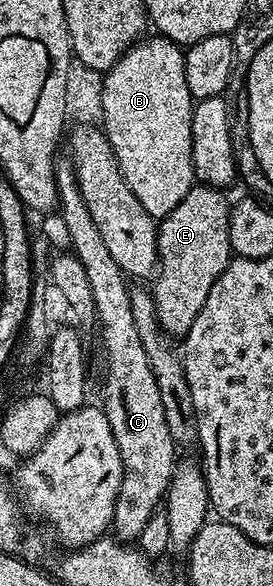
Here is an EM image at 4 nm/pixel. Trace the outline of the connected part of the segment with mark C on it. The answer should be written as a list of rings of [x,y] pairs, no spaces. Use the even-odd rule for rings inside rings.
[[[62,158],[55,163],[54,177],[58,191],[57,211],[62,214],[71,238],[70,248],[73,256],[87,271],[92,297],[95,302],[97,327],[102,328],[102,348],[106,351],[106,404],[104,411],[108,426],[116,438],[122,463],[120,494],[116,498],[112,532],[123,542],[137,541],[144,530],[148,518],[159,511],[166,492],[170,489],[170,479],[176,463],[176,445],[172,434],[168,434],[168,421],[164,418],[164,406],[160,403],[160,390],[156,378],[152,378],[152,366],[148,366],[148,354],[144,354],[144,342],[136,331],[138,316],[130,301],[130,288],[127,277],[116,266],[112,254],[84,206],[84,194],[76,182],[74,165]]]

